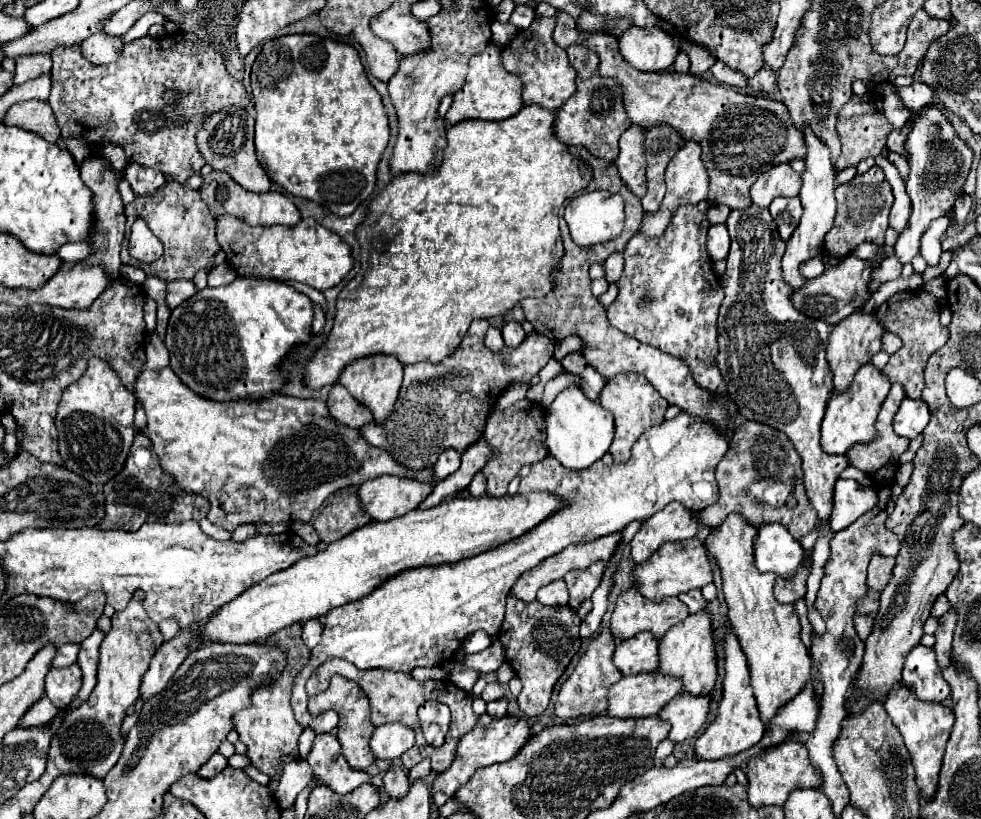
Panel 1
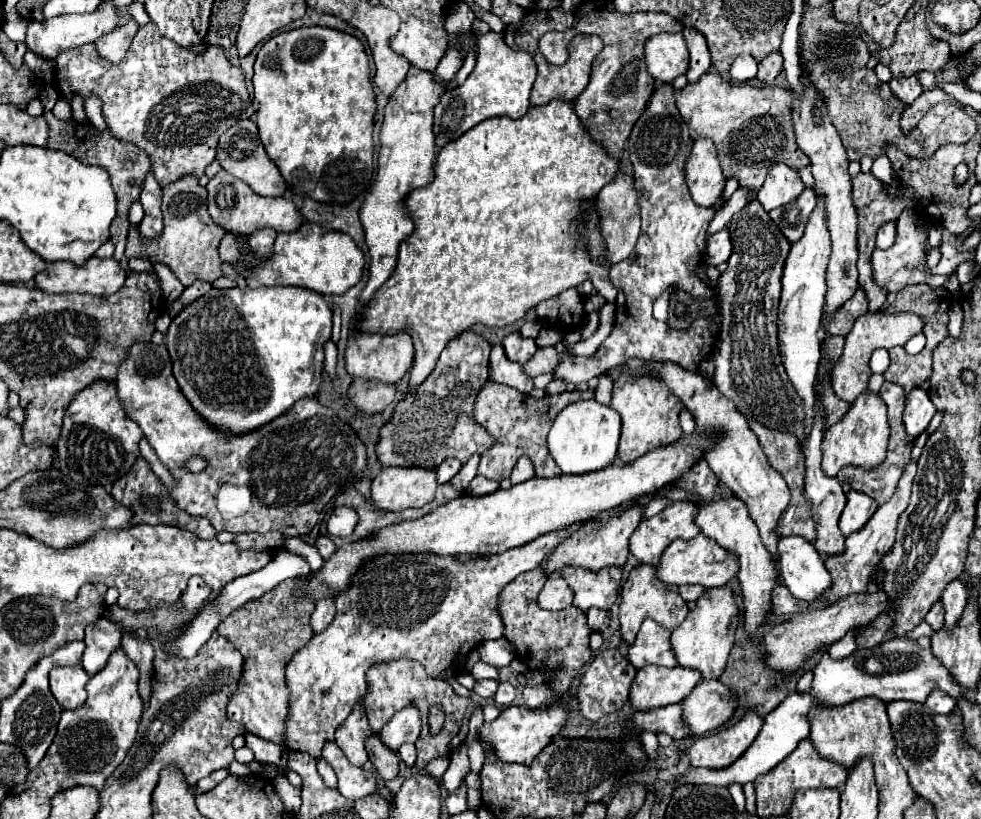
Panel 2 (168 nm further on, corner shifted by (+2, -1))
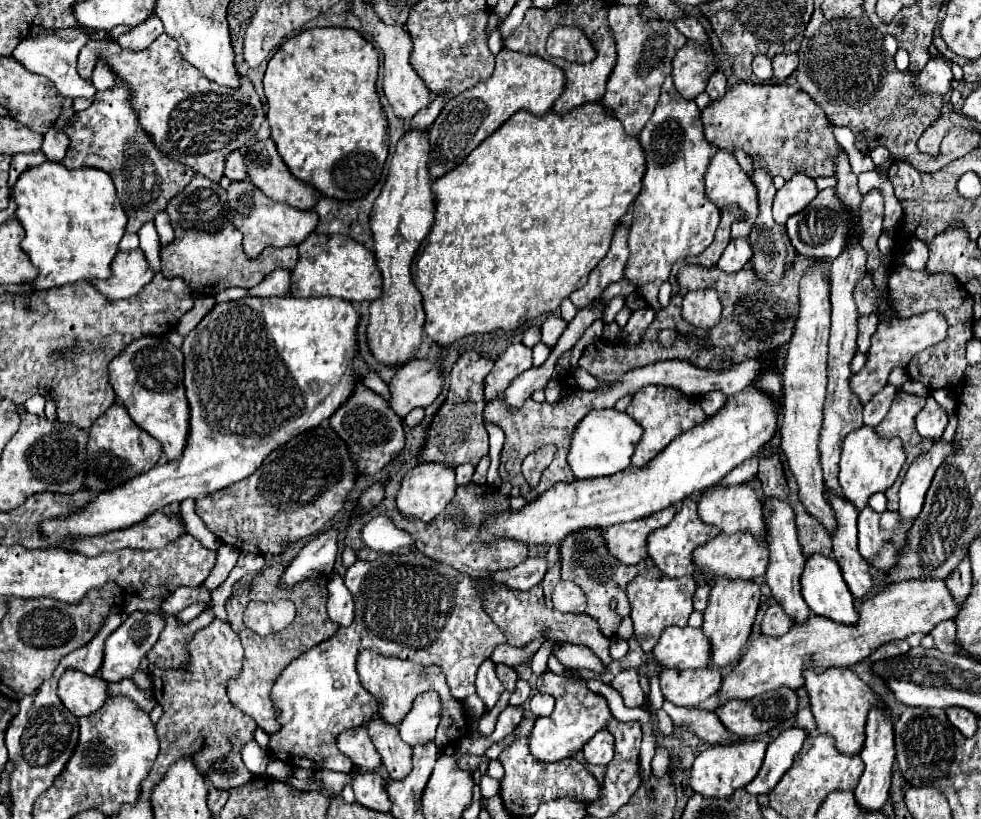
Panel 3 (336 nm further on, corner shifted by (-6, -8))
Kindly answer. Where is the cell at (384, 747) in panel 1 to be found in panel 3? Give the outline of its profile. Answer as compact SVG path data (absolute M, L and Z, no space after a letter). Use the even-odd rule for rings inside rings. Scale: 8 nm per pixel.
M426 692L418 696L412 704L412 710L398 726L400 738L408 746L428 744L434 740L436 726L440 722L440 700L436 692Z

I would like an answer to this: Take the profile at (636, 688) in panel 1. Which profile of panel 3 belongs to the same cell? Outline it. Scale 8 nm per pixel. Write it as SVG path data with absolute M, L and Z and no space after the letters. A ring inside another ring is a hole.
M700 668L690 672L678 670L662 670L660 688L664 700L676 706L698 706L706 698L710 698L722 684L720 670L716 668Z

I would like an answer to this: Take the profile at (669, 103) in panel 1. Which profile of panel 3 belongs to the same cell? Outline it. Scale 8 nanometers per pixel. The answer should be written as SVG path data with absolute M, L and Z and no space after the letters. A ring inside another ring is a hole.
M734 84L720 100L712 100L702 110L702 124L710 144L730 152L742 148L754 162L760 162L768 176L782 176L788 180L796 172L804 172L810 178L834 174L832 158L838 144L832 134L832 124L826 120L822 108L796 86Z

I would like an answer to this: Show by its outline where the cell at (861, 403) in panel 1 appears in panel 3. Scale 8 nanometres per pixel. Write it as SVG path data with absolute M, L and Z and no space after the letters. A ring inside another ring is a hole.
M862 426L854 432L850 432L842 446L842 458L840 458L840 486L844 496L854 502L858 510L862 510L868 504L868 498L876 492L884 492L894 484L898 478L900 468L904 466L904 450L898 438L882 438L876 434L872 426Z

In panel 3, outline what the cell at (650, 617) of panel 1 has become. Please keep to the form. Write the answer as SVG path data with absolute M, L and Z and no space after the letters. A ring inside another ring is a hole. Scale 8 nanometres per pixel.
M656 566L642 570L630 584L628 584L628 600L632 606L632 622L634 622L634 638L640 644L640 648L650 654L654 644L658 642L658 636L662 628L666 626L686 626L688 616L692 612L692 594L696 590L694 576L682 576L682 578L668 578L664 576Z

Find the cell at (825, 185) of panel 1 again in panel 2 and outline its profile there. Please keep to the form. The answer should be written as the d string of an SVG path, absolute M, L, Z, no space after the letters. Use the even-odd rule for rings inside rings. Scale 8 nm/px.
M818 199L818 205L814 213L810 215L810 221L806 225L802 239L796 241L788 253L784 275L782 275L782 299L780 299L780 311L778 311L780 357L796 393L804 401L806 429L810 429L814 419L814 383L816 383L818 363L822 357L818 331L820 331L820 319L824 313L828 257L830 257L830 235L826 231L822 199Z

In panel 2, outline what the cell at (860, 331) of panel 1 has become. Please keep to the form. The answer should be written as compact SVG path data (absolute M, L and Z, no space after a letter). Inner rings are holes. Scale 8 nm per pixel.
M882 311L878 313L866 313L862 317L856 319L852 331L846 335L846 345L844 345L844 353L840 357L840 361L834 365L832 369L832 385L834 385L834 391L840 399L848 401L848 403L854 403L856 397L866 391L866 385L868 385L868 379L872 375L870 371L870 355L874 349L892 349L896 345L906 345L914 335L922 333L924 329L924 321L922 317L918 315L912 315L912 313L896 313L896 315L886 315Z

